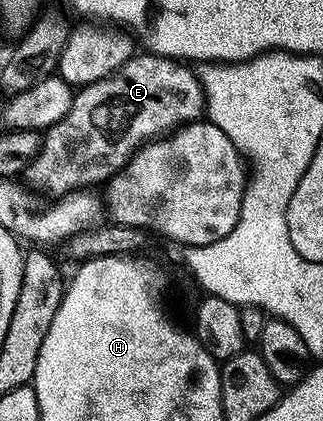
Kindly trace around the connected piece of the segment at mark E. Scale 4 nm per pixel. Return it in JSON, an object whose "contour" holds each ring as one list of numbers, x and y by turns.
{"contour":[[134,55,122,69,107,79,78,88,73,94,71,111,59,119,50,129,44,130,41,149,37,157,26,167,23,177,34,194,46,193,49,199,60,199,68,193,88,190,108,182,141,146,166,133,190,125,206,112,205,93,196,72,188,64,171,61,166,57]]}

